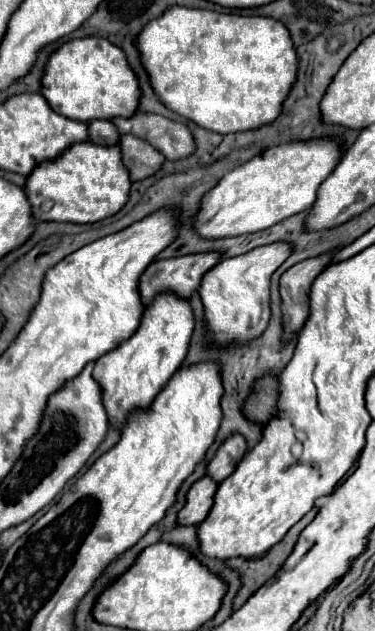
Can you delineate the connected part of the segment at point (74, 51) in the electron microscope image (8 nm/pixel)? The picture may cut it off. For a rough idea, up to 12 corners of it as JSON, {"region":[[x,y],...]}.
{"region":[[105,38],[55,50],[41,94],[79,122],[131,118],[141,88]]}

